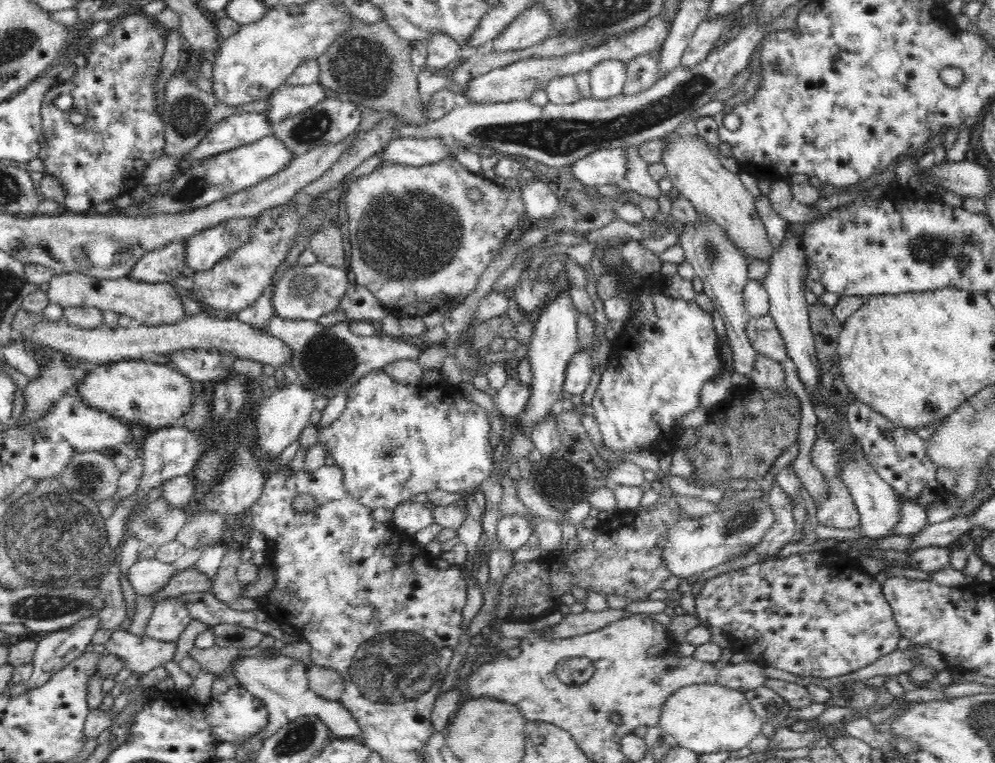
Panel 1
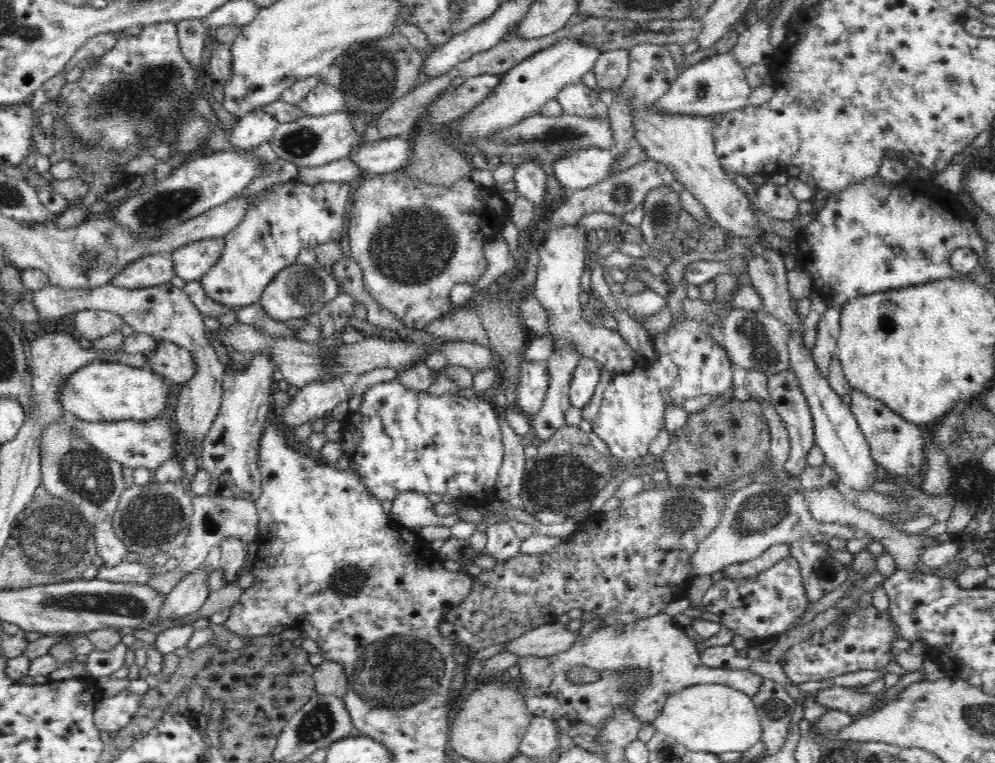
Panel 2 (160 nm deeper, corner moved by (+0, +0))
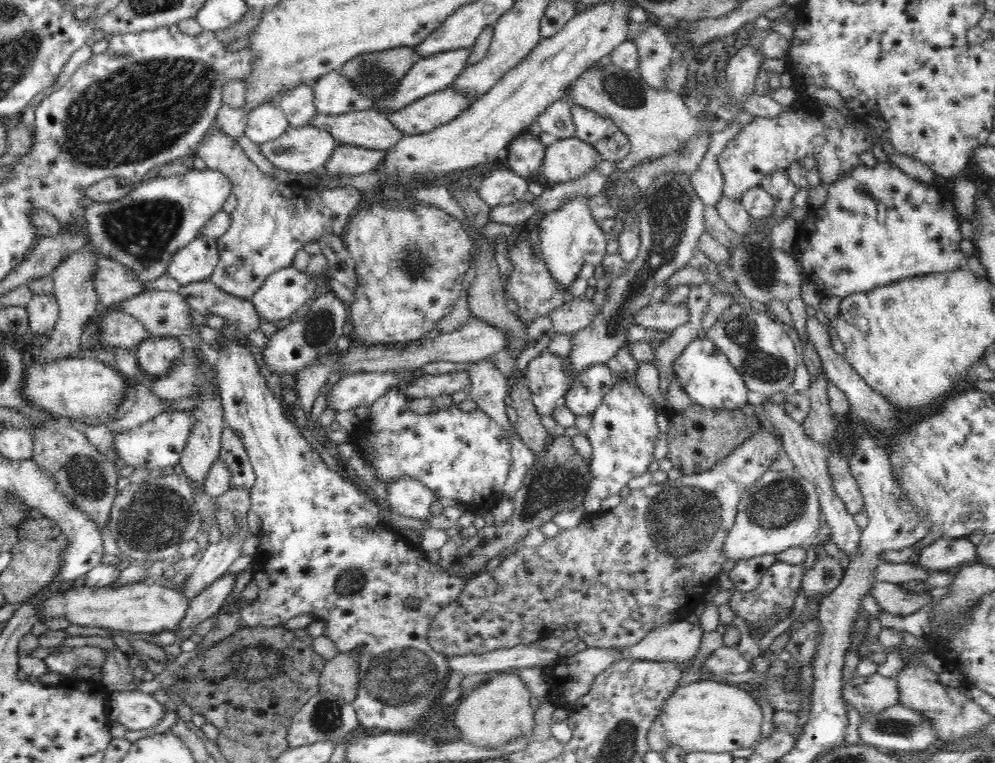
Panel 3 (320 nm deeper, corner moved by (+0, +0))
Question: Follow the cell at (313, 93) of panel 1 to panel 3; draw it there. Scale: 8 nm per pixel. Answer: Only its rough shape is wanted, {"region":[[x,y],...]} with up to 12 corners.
{"region":[[341,69],[312,84],[316,112],[341,115],[372,101]]}

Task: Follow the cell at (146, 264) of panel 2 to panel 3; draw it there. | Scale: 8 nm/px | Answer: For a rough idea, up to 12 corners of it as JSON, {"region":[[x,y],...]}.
{"region":[[96,260],[94,289],[110,307],[145,291],[124,265]]}

